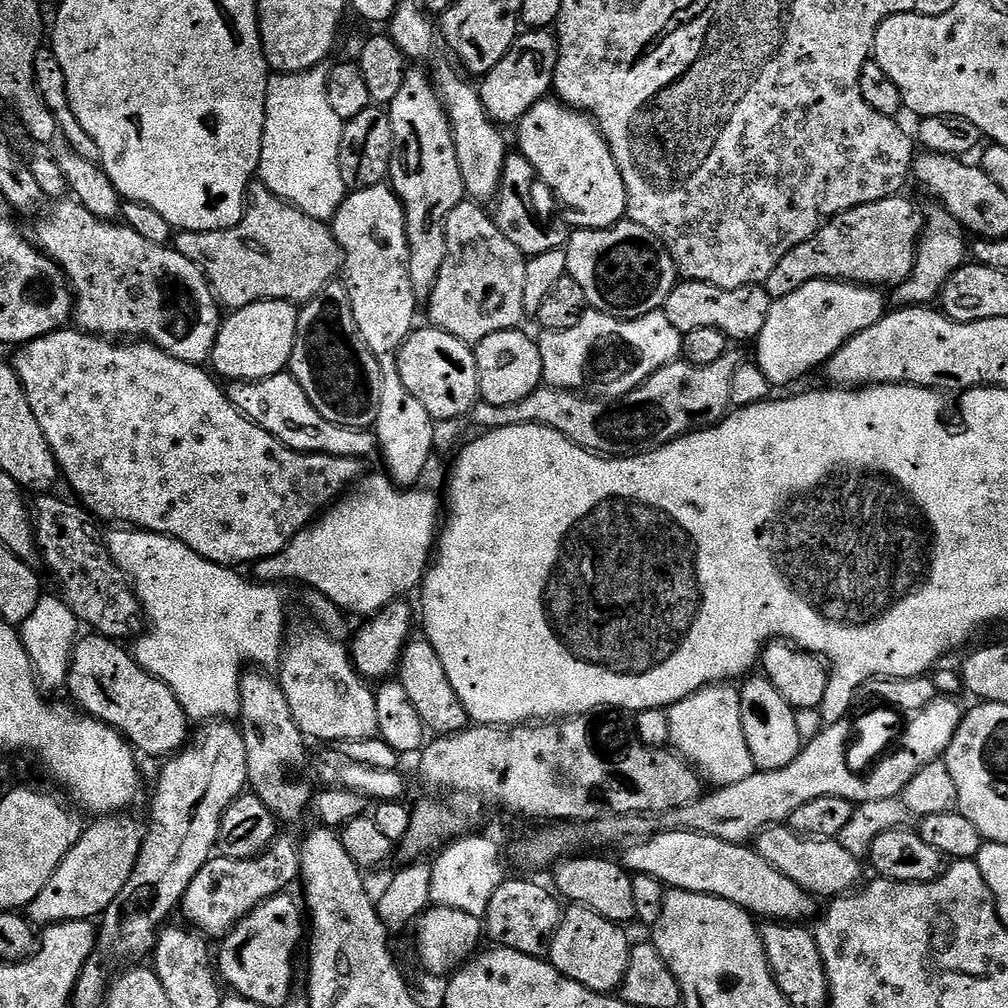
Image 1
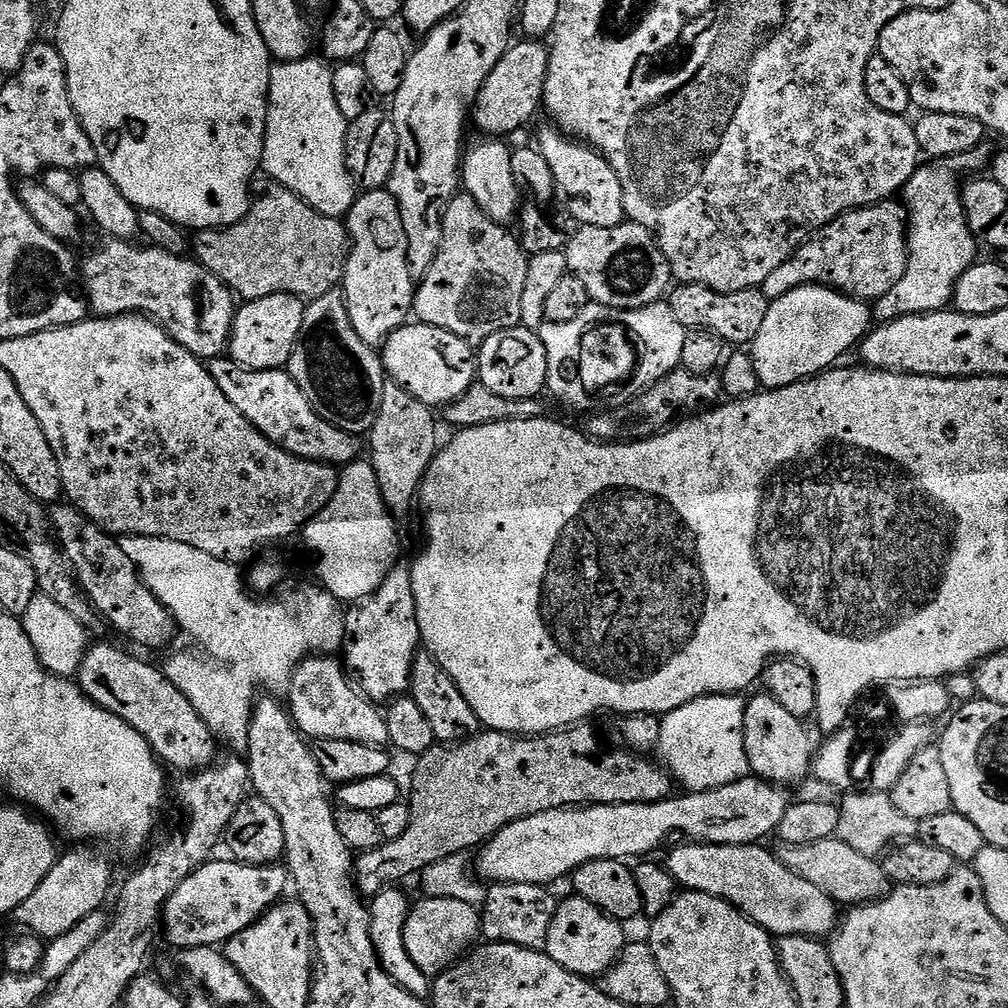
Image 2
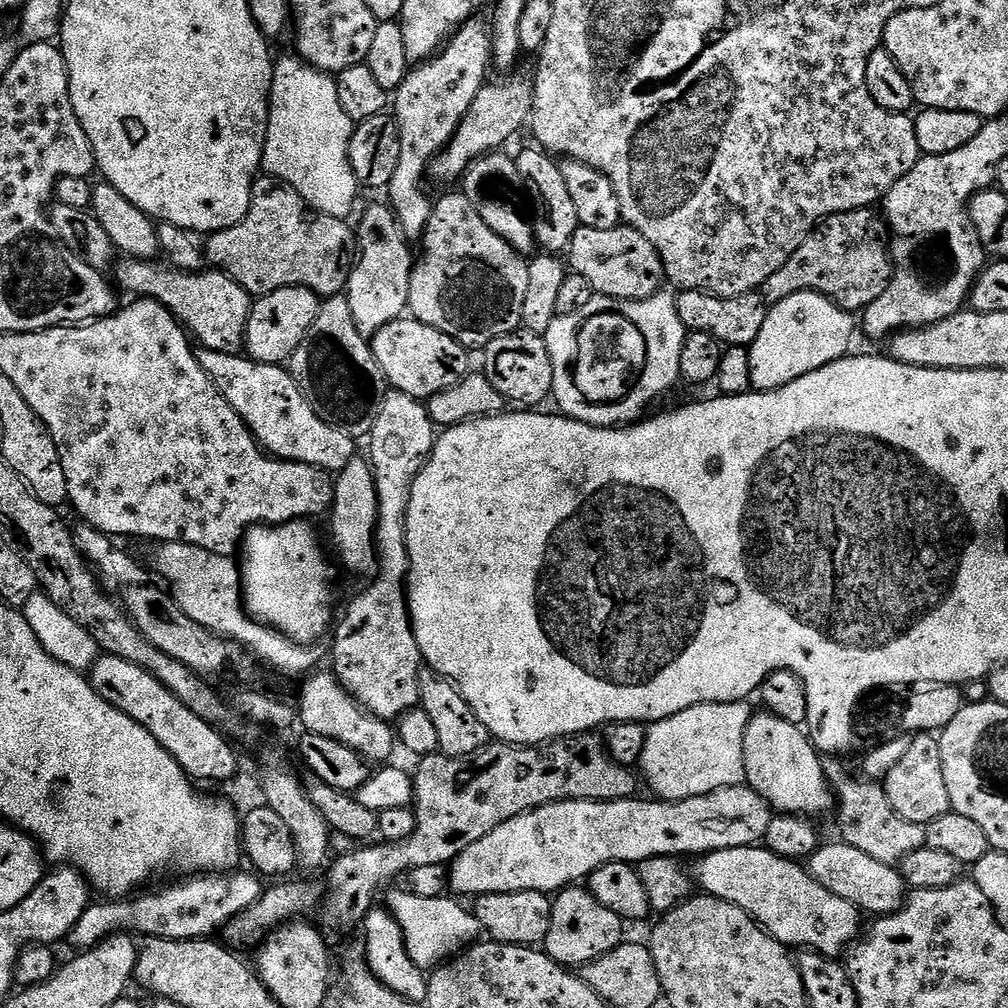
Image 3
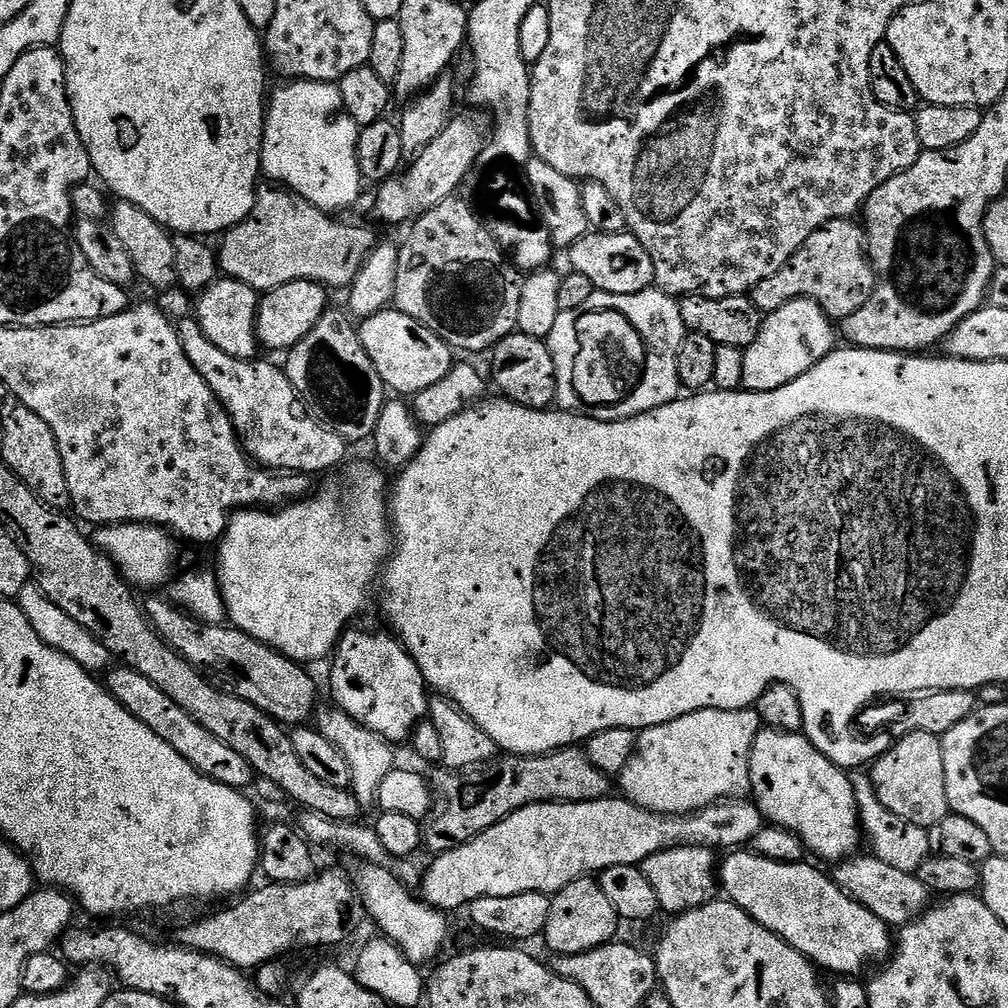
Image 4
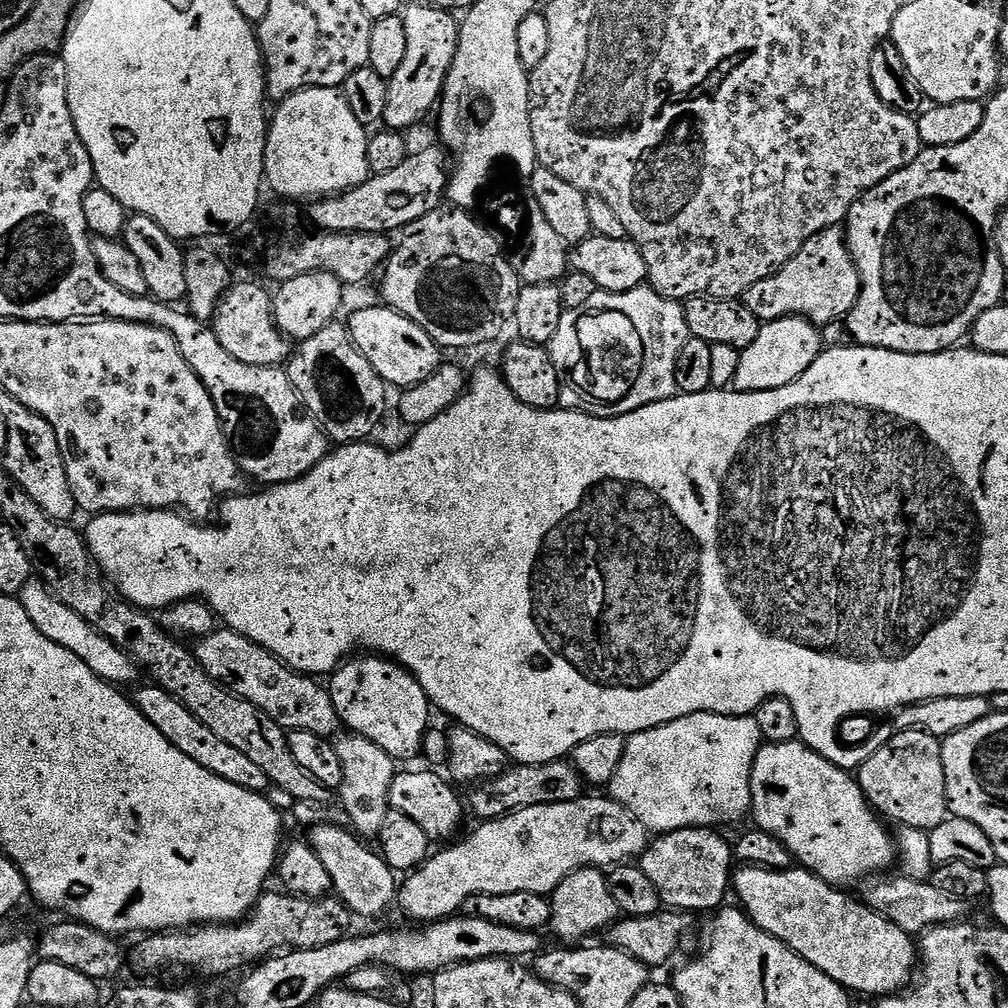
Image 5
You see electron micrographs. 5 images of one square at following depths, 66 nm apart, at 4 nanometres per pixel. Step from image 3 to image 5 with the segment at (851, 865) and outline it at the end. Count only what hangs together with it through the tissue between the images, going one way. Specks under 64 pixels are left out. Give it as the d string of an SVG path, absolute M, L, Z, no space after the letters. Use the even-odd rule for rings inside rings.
M896 874L893 880L876 878L863 885L862 899L868 907L878 914L886 916L894 926L898 926L909 936L916 938L929 928L937 928L940 924L954 924L968 912L969 905L962 900L952 900L950 894L938 890L930 882L912 881L910 878Z

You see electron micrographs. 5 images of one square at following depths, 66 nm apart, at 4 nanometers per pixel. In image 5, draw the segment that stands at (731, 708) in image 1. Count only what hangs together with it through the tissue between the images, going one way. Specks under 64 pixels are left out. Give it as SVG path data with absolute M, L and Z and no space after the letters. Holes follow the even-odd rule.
M699 712L645 732L634 732L625 739L622 762L610 785L611 799L630 810L652 834L679 828L710 828L740 820L752 810L752 763L761 747L762 737L755 715L719 716L713 712Z

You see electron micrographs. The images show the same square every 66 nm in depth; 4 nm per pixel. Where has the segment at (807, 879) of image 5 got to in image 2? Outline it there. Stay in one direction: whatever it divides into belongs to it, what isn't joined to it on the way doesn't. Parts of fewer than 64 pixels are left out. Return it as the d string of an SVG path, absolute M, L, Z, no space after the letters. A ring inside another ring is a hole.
M680 842L680 845L669 854L666 867L676 879L681 889L690 892L701 892L717 896L739 908L744 915L750 917L759 928L764 928L773 937L781 936L814 936L817 938L831 937L838 923L838 905L831 900L818 886L806 882L806 878L798 878L794 870L790 870L781 862L775 851L767 852L760 844L698 844L695 842Z

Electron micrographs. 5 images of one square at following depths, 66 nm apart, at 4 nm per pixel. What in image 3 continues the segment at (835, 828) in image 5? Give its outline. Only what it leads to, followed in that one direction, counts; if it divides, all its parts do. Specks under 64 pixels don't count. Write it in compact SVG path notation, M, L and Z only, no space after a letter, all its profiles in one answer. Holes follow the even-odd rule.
M757 711L746 726L746 784L768 803L773 813L817 818L831 808L833 811L834 792L823 773L821 757L801 725L782 722L773 712Z

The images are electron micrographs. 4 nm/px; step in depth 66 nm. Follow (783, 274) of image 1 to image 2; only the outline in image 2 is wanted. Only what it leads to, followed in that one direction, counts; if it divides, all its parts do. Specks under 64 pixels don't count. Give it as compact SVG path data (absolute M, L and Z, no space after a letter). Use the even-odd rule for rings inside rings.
M885 202L872 204L868 208L854 208L844 212L838 219L831 220L823 228L813 231L797 248L796 252L782 266L777 266L762 285L769 302L790 294L790 290L798 290L802 286L821 284L823 288L834 288L846 296L856 300L875 302L881 300L898 282L902 280L908 261L908 230L906 213L899 203Z

